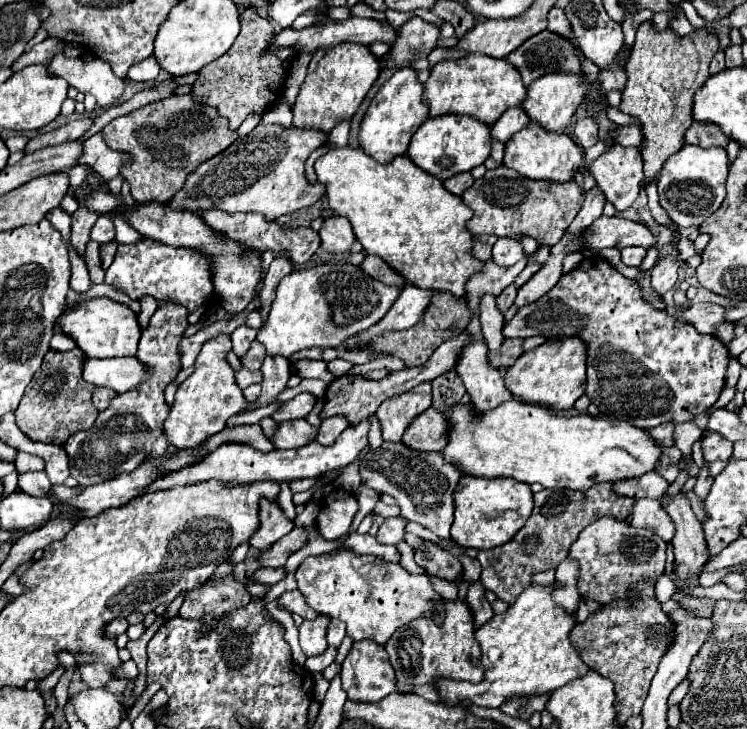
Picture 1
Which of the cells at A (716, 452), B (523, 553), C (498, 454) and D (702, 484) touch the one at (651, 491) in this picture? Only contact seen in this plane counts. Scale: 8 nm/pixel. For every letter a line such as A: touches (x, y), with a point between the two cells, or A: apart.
A: apart
B: touches (620, 494)
C: touches (635, 477)
D: apart

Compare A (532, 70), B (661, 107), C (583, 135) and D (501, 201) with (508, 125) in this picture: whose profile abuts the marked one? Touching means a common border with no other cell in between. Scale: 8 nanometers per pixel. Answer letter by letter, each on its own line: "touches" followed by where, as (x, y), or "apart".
A: apart
B: apart
C: apart
D: apart

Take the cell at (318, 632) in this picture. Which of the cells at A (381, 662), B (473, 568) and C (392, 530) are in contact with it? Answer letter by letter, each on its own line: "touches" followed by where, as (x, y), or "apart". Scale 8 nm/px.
A: apart
B: apart
C: apart

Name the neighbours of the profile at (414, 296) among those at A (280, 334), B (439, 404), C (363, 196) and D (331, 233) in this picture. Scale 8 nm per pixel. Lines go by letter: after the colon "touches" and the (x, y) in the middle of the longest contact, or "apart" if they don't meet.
A: touches (377, 321)
B: apart
C: touches (422, 288)
D: apart

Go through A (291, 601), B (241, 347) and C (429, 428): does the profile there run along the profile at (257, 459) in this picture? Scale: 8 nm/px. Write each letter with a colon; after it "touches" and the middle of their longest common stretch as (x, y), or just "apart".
A: apart
B: apart
C: apart

